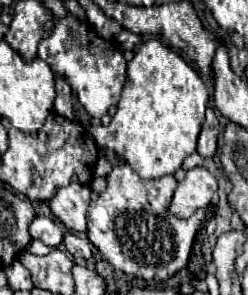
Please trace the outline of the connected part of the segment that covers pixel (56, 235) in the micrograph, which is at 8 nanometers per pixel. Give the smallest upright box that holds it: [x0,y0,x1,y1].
[29,216,63,248]

